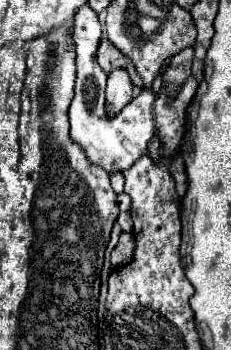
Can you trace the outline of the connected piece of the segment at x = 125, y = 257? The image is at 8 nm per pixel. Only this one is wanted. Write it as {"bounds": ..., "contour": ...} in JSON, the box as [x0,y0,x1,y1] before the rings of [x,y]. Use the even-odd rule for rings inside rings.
{"bounds":[111,232,135,268],"contour":[[[123,232],[119,242],[117,242],[117,246],[113,248],[111,264],[117,268],[117,266],[123,266],[123,264],[131,262],[133,260],[133,250],[135,250],[135,236]]]}

